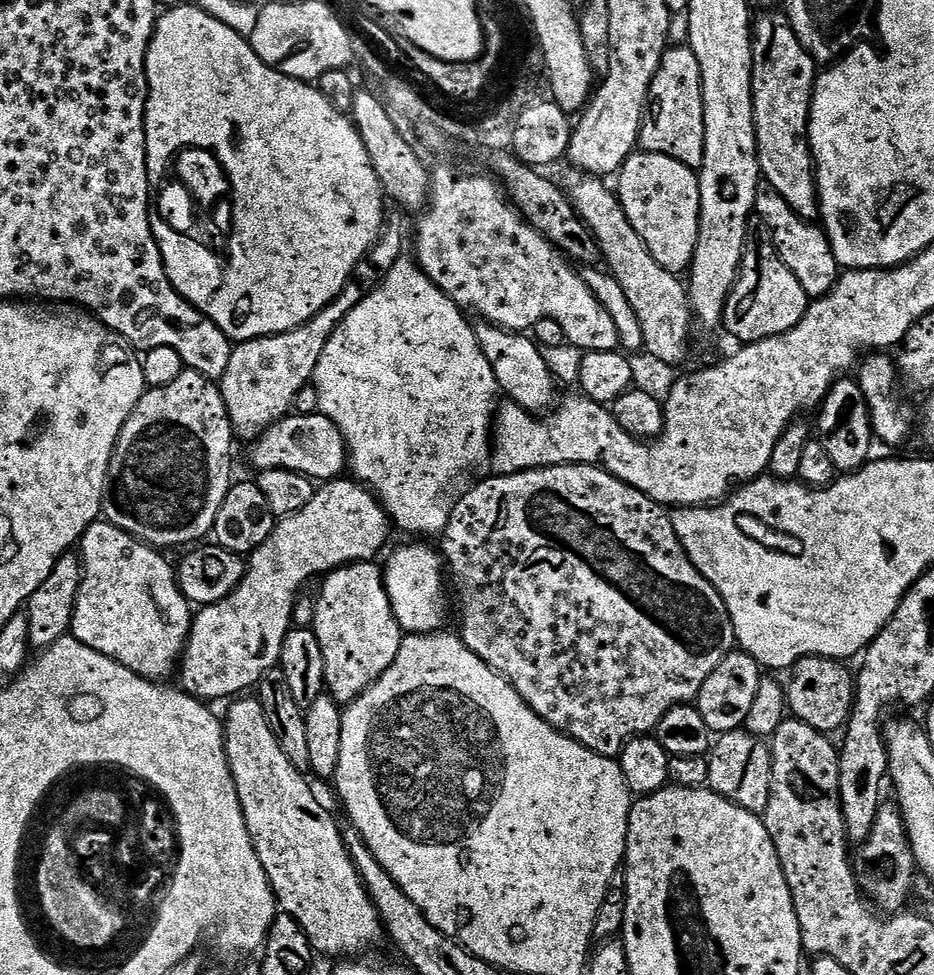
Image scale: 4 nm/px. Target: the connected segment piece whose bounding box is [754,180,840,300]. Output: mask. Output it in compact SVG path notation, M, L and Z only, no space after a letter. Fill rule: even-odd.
M765 180L756 188L754 212L758 218L760 216L759 221L763 227L770 230L776 253L790 272L798 278L799 285L809 299L820 299L826 295L839 280L840 267L823 229L803 220L796 211L791 210L790 204Z

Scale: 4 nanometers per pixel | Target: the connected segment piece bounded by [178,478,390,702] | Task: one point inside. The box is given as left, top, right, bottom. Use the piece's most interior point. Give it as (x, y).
(232, 643)

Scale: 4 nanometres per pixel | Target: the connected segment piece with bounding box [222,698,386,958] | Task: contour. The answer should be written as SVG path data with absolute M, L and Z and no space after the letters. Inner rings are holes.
M236 698L227 705L228 717L223 717L224 750L230 774L234 780L240 809L246 822L246 830L252 839L258 862L266 870L266 878L276 895L279 911L293 916L302 926L306 938L312 944L313 953L336 958L356 958L367 948L376 948L385 943L384 924L380 921L374 902L368 897L364 883L360 880L348 848L344 844L341 825L336 825L335 815L318 806L310 794L309 777L300 773L282 754L282 747L271 733L266 714L256 698Z

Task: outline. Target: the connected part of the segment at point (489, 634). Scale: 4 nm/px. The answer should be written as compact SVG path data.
M556 464L553 468L529 468L526 472L515 472L509 476L492 474L489 477L489 480L474 485L457 504L455 501L451 505L448 524L442 533L442 541L444 540L442 560L446 565L451 587L453 584L456 587L457 594L460 595L460 629L458 629L458 635L471 652L478 654L478 658L482 658L482 662L489 664L498 675L505 676L511 682L514 690L527 702L530 710L534 710L534 714L538 714L538 718L542 718L549 726L556 728L562 734L566 734L571 740L576 740L582 746L594 750L594 754L613 758L619 757L621 750L627 746L629 740L636 736L655 733L658 722L662 722L662 718L671 708L679 704L692 704L702 690L702 682L706 682L706 678L710 678L710 674L714 674L717 666L734 651L737 643L734 626L730 622L730 614L726 610L718 590L714 590L714 586L710 586L710 582L706 582L706 578L702 578L702 574L694 566L694 562L690 562L682 542L678 542L678 534L672 525L671 515L661 505L655 504L649 496L642 494L634 486L622 482L617 476L610 475L606 469L598 468L594 464Z

